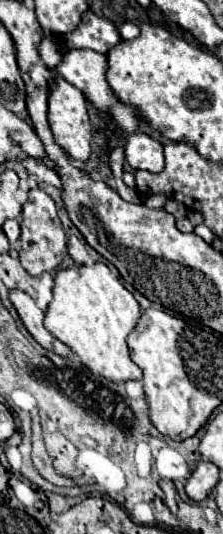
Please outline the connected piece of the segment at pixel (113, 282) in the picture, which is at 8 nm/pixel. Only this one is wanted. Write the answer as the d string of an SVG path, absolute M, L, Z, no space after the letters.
M95 262L91 266L73 266L67 270L59 270L55 276L53 286L53 300L47 306L45 312L45 328L63 344L67 344L73 354L93 372L99 376L105 376L113 382L125 382L125 380L141 380L141 368L129 358L127 348L127 336L135 328L137 320L141 316L141 308L131 292L125 290L125 286L109 272L109 268L101 262Z

